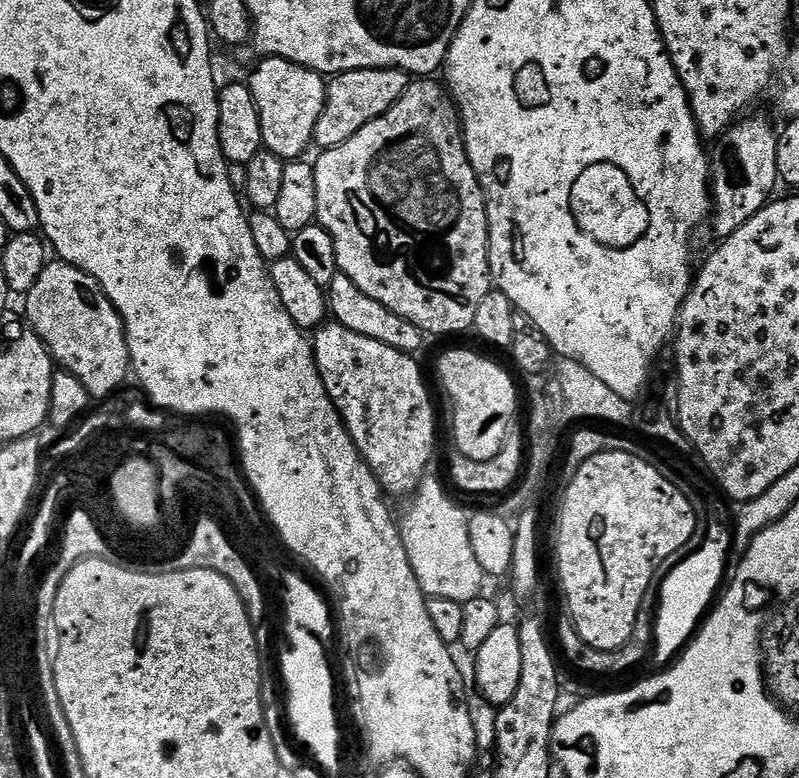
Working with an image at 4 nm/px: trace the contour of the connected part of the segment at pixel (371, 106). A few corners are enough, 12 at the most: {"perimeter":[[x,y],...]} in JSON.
{"perimeter":[[400,68],[339,72],[312,144],[333,148],[408,88]]}

